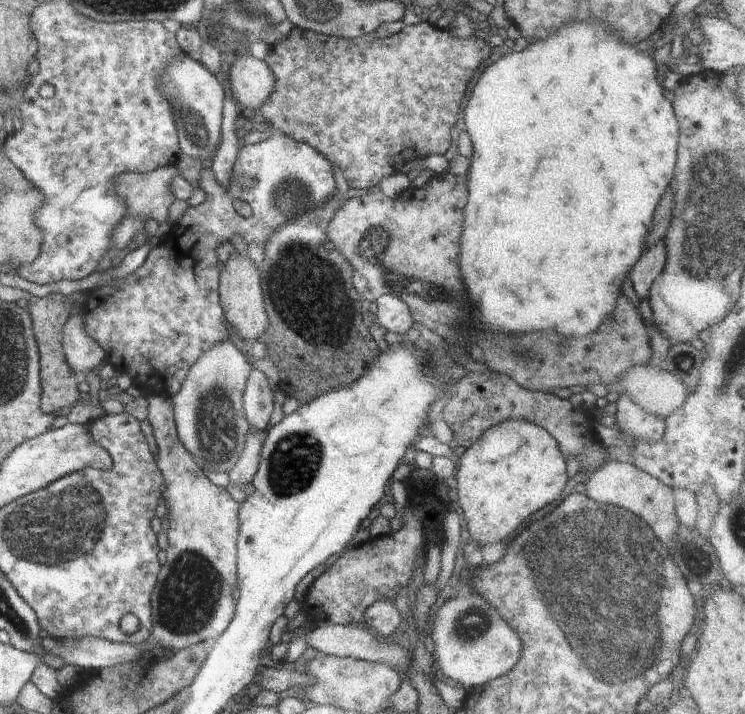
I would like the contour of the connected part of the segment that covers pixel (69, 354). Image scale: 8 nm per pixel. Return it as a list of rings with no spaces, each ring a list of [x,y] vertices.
[[[82,312],[78,316],[70,316],[64,324],[62,348],[70,370],[79,383],[86,378],[86,373],[104,362],[102,347],[86,334],[83,327]]]

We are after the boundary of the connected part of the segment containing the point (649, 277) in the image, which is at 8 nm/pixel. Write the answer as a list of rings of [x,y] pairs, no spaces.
[[[664,239],[646,247],[638,262],[632,267],[629,274],[632,286],[642,301],[648,299],[651,284],[664,270],[667,263],[667,250]]]

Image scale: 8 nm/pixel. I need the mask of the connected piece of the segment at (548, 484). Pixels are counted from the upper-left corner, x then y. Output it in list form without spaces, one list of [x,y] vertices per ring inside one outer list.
[[[512,417],[487,428],[472,446],[459,452],[457,487],[452,496],[459,510],[464,533],[482,547],[506,540],[530,514],[558,500],[568,482],[566,458],[557,440],[541,426],[522,417]]]

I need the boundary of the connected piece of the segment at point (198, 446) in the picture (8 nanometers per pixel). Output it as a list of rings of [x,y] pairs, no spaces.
[[[229,336],[223,343],[202,353],[188,371],[180,390],[173,396],[171,405],[178,438],[202,470],[229,472],[245,448],[245,436],[250,428],[243,411],[242,395],[252,367],[247,358],[240,354],[240,349]]]

